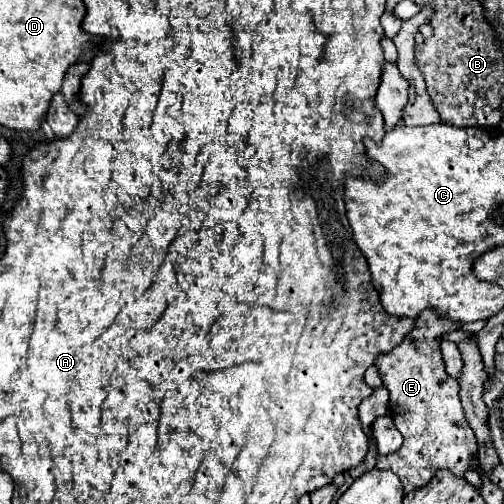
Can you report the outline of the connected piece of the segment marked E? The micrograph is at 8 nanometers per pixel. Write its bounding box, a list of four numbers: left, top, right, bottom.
[376,311,478,493]

